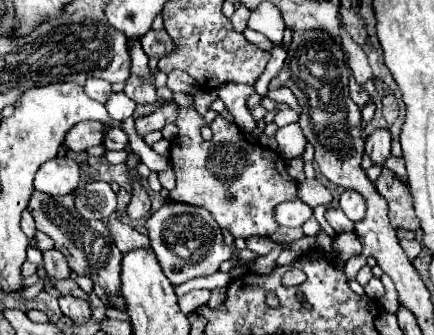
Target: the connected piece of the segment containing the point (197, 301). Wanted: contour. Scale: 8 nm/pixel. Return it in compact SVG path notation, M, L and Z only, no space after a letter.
M192 290L184 296L180 296L180 310L184 314L190 314L198 308L202 308L210 300L210 290Z

